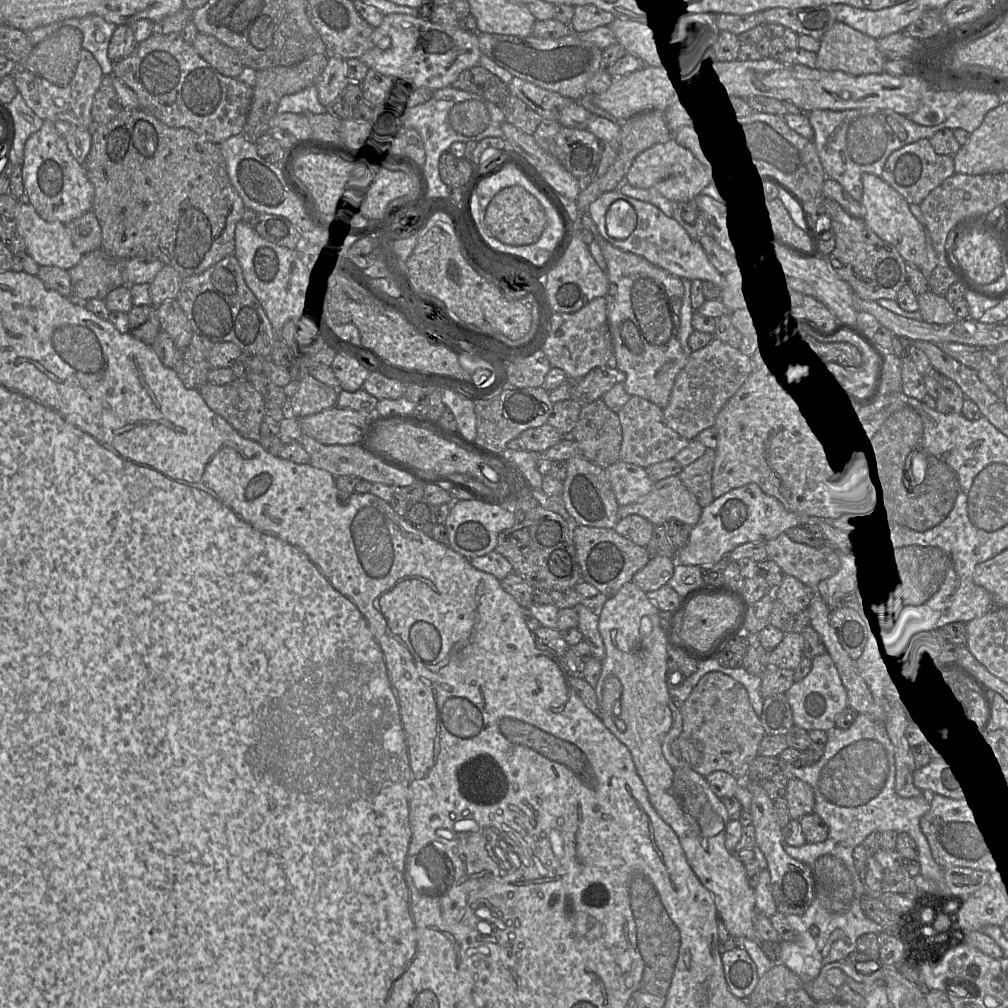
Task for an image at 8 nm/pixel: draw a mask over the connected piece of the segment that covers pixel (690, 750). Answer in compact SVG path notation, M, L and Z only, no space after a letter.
M709 672L700 679L680 712L683 729L672 743L673 755L704 777L714 771L726 771L744 781L766 735L746 688L725 673Z

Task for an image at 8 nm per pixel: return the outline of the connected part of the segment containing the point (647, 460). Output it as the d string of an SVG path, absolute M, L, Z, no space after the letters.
M631 396L617 415L623 434L620 460L627 463L647 468L650 465L674 458L691 441L667 425L662 407L645 398Z

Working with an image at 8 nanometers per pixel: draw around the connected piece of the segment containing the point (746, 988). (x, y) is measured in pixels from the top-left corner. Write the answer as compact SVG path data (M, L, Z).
M740 945L721 955L724 976L730 992L748 1001L759 980L754 961Z

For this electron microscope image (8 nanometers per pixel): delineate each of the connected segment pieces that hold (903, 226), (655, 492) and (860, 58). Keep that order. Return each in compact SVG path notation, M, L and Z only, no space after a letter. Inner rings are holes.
M871 173L861 176L863 194L861 204L865 209L866 225L882 240L893 245L907 264L917 268L927 261L925 235L921 224L910 211L905 198L881 177Z
M678 475L669 476L654 483L650 492L636 502L621 505L619 518L639 515L653 525L678 520L694 526L700 519L703 507L684 486Z
M836 21L819 40L820 48L816 53L816 68L820 70L843 71L853 76L884 72L887 59L879 50L877 40L845 23Z

